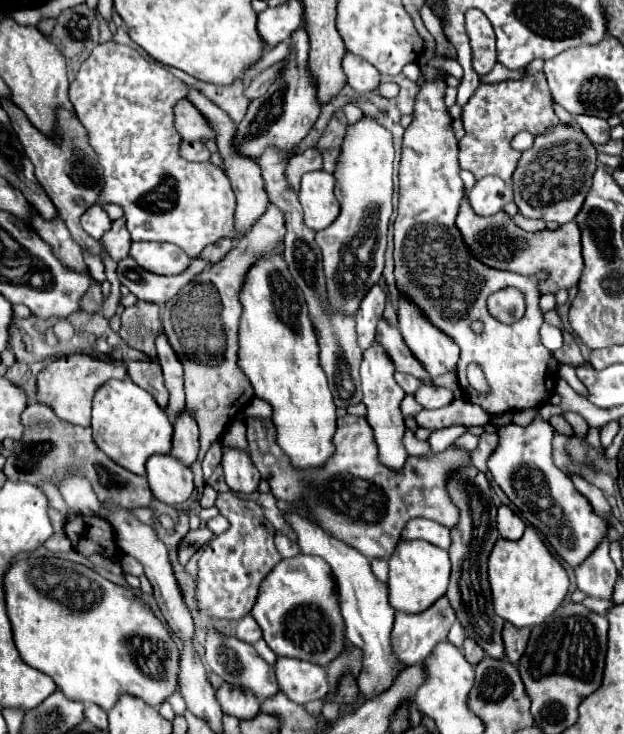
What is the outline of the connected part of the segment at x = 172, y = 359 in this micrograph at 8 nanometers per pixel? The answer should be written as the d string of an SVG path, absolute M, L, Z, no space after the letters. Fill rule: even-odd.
M164 330L156 338L156 350L158 350L158 362L164 372L166 388L170 392L170 404L168 404L166 412L170 416L170 420L174 420L174 416L180 414L184 408L184 368L180 364L178 354L170 346Z

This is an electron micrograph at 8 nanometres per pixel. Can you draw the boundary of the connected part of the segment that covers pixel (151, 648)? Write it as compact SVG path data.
M18 558L6 572L6 610L22 660L48 674L56 686L60 678L62 692L74 696L74 700L96 704L108 712L122 694L132 694L158 708L178 690L180 648L168 628L130 588L102 578L92 568L62 558Z

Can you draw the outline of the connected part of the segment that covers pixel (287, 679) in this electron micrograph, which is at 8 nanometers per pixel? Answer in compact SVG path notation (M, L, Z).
M278 658L274 668L280 690L298 704L320 700L330 690L324 668L312 662L296 658Z

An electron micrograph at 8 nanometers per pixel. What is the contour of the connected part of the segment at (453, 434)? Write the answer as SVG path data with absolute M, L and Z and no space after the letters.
M450 426L450 428L442 428L442 430L436 430L430 434L428 442L430 442L430 448L432 452L440 452L440 450L446 450L456 438L460 438L464 432L468 432L468 428L464 426Z

